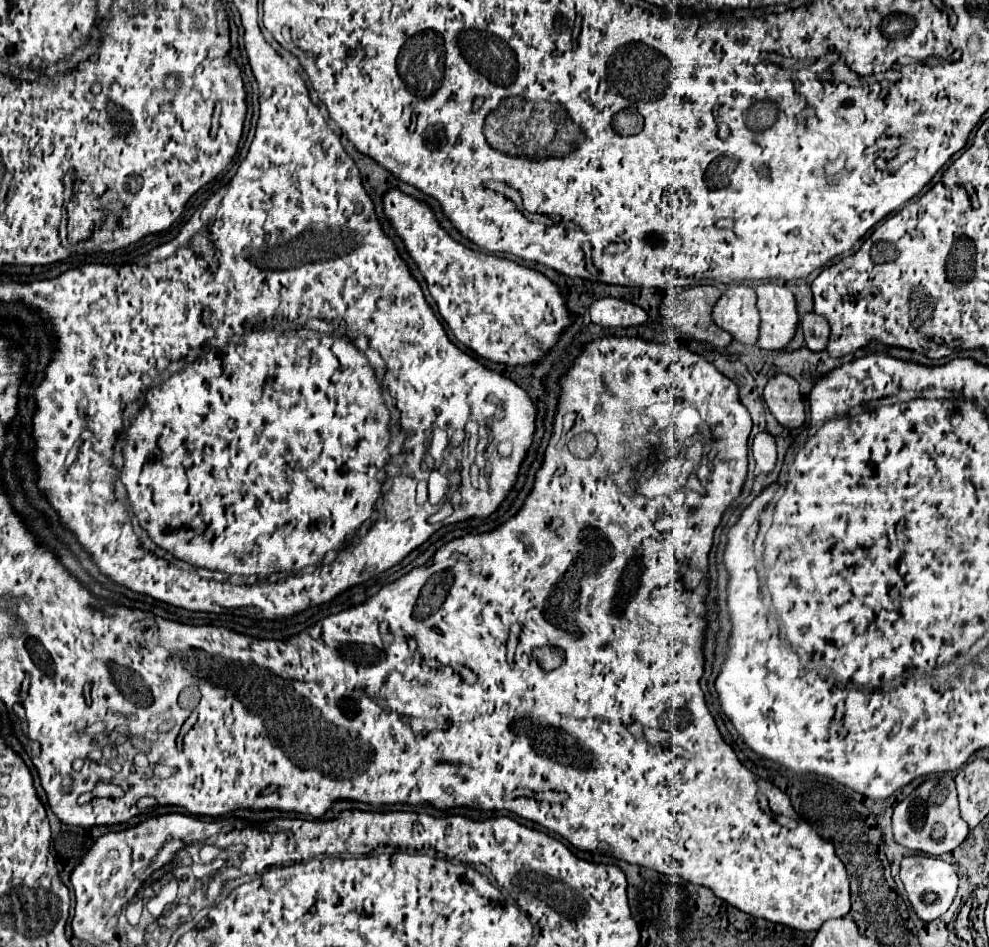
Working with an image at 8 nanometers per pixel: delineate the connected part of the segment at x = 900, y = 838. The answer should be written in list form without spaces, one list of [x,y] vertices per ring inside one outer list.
[[[949,775],[931,777],[923,785],[919,785],[911,795],[907,795],[895,807],[893,833],[899,845],[929,855],[943,855],[953,851],[957,845],[961,845],[969,833],[969,825],[959,815],[953,777]]]

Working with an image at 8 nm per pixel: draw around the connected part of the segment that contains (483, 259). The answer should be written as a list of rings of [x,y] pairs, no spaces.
[[[391,187],[383,195],[383,213],[423,273],[441,317],[455,337],[477,355],[505,365],[537,363],[557,335],[571,325],[565,299],[555,283],[539,271],[457,243],[439,225],[429,203]]]

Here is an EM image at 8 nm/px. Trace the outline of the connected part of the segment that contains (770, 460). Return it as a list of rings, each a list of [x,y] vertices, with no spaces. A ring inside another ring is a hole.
[[[761,431],[753,439],[753,457],[757,461],[759,471],[769,473],[777,461],[777,451],[775,451],[775,437],[769,431]]]

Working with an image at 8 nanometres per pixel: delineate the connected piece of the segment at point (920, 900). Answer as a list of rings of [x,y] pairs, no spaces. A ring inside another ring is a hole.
[[[929,855],[903,857],[901,881],[905,885],[907,897],[915,909],[917,917],[923,921],[933,921],[933,919],[941,917],[949,909],[949,905],[953,903],[953,897],[957,893],[957,873],[951,863],[947,863],[939,857],[929,857]]]

